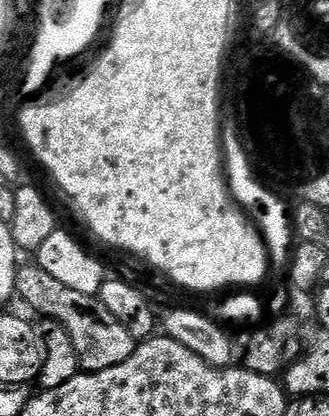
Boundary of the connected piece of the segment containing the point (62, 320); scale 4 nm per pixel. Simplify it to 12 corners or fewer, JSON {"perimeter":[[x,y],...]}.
{"perimeter":[[39,265],[18,299],[62,325],[85,372],[114,369],[138,340],[100,303]]}

